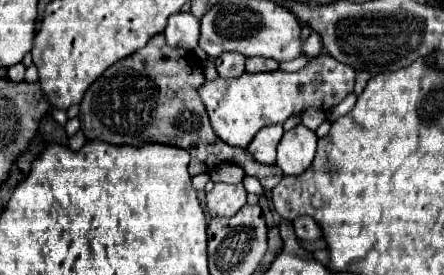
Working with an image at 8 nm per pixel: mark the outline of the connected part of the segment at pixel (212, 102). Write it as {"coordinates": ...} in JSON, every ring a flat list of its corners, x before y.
{"coordinates":[[322,53,320,57,306,63,296,73,244,73,236,79,216,77,206,81,198,95,206,105,214,133,232,147,248,147,254,135,272,123,284,123,288,117,298,115,306,109,330,111,354,89,354,69]]}

